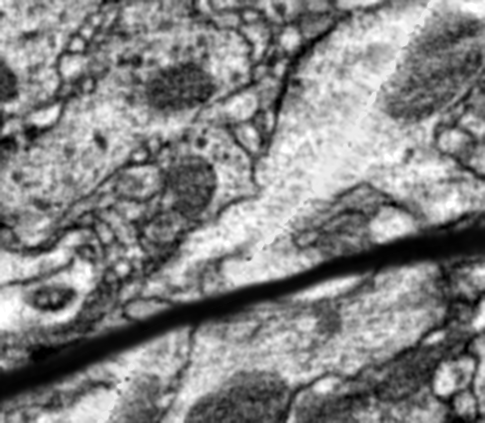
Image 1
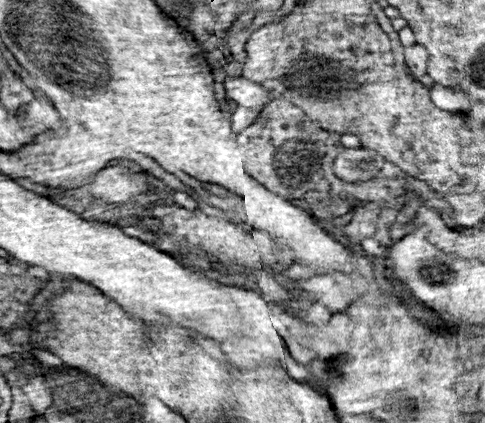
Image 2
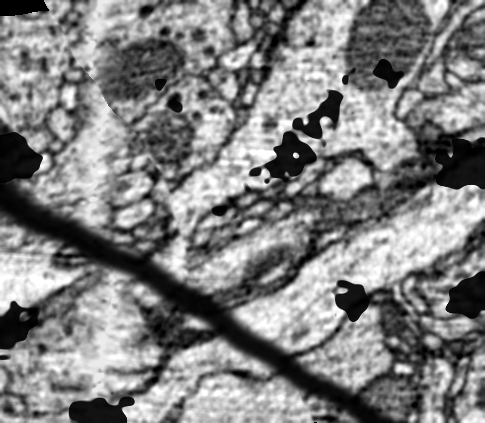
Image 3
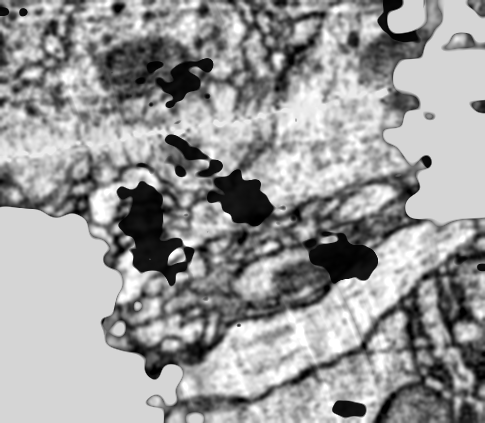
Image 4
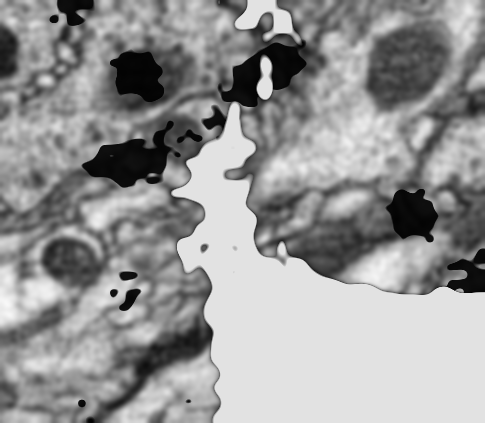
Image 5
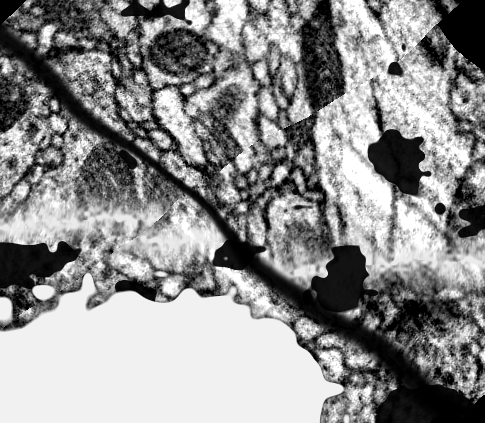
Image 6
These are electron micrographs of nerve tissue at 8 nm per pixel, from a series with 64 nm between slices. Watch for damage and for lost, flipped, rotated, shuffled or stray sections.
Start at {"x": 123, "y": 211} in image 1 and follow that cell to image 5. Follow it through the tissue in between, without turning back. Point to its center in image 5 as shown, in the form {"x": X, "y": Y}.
{"x": 89, "y": 186}

